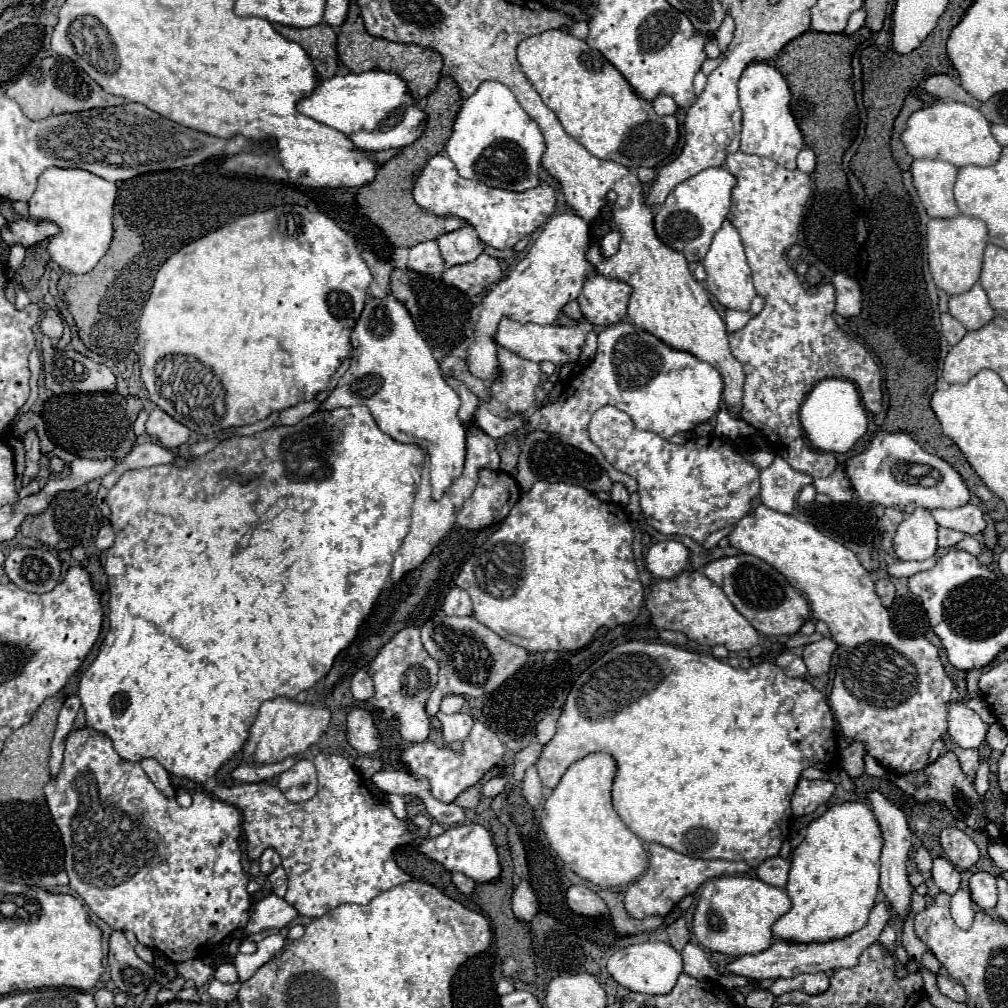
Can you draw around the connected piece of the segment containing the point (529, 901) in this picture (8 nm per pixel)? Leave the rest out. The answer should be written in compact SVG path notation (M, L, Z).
M519 881L513 893L513 915L519 921L529 923L537 913L539 913L539 903L531 885L527 881Z

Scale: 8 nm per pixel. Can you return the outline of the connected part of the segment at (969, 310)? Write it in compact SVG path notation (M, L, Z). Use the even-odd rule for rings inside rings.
M975 283L965 293L951 295L947 305L949 305L949 313L957 321L961 321L967 331L975 331L995 317L995 311L991 309L987 295L979 283Z

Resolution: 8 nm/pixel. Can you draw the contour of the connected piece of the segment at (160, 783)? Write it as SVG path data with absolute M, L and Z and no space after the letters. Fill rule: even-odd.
M141 759L141 767L149 775L149 779L155 783L157 789L163 789L163 793L167 793L167 797L175 795L175 791L171 787L171 781L169 781L169 773L163 769L163 765L159 761L155 761L155 759Z

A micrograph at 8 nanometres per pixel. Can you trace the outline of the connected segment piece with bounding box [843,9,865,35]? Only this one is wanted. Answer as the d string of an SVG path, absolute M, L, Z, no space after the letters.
M859 9L859 11L855 11L853 15L851 15L851 19L849 19L849 23L847 23L847 27L845 27L845 35L853 35L857 29L861 29L865 25L865 11L863 9Z

